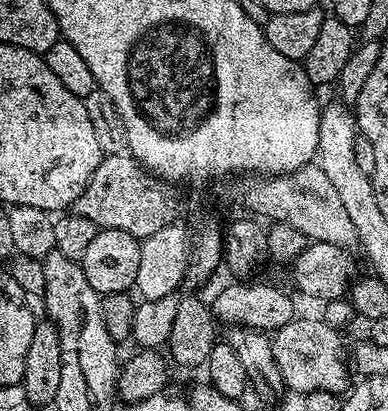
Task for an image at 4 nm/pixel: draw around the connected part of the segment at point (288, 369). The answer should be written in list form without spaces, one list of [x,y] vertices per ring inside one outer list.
[[[295,318],[272,333],[275,366],[279,366],[282,385],[289,392],[344,393],[350,387],[351,368],[347,363],[347,348],[341,345],[341,336],[325,320]]]

